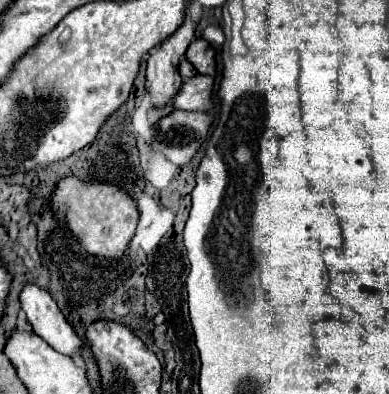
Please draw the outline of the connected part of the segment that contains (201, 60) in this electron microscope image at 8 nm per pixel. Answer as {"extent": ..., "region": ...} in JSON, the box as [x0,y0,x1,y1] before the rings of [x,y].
{"extent":[185,38,217,76],"region":[[[203,38],[193,40],[185,56],[199,70],[199,74],[215,76],[215,70],[217,70],[217,64],[215,64],[215,48],[209,46],[207,40],[203,40]]]}

